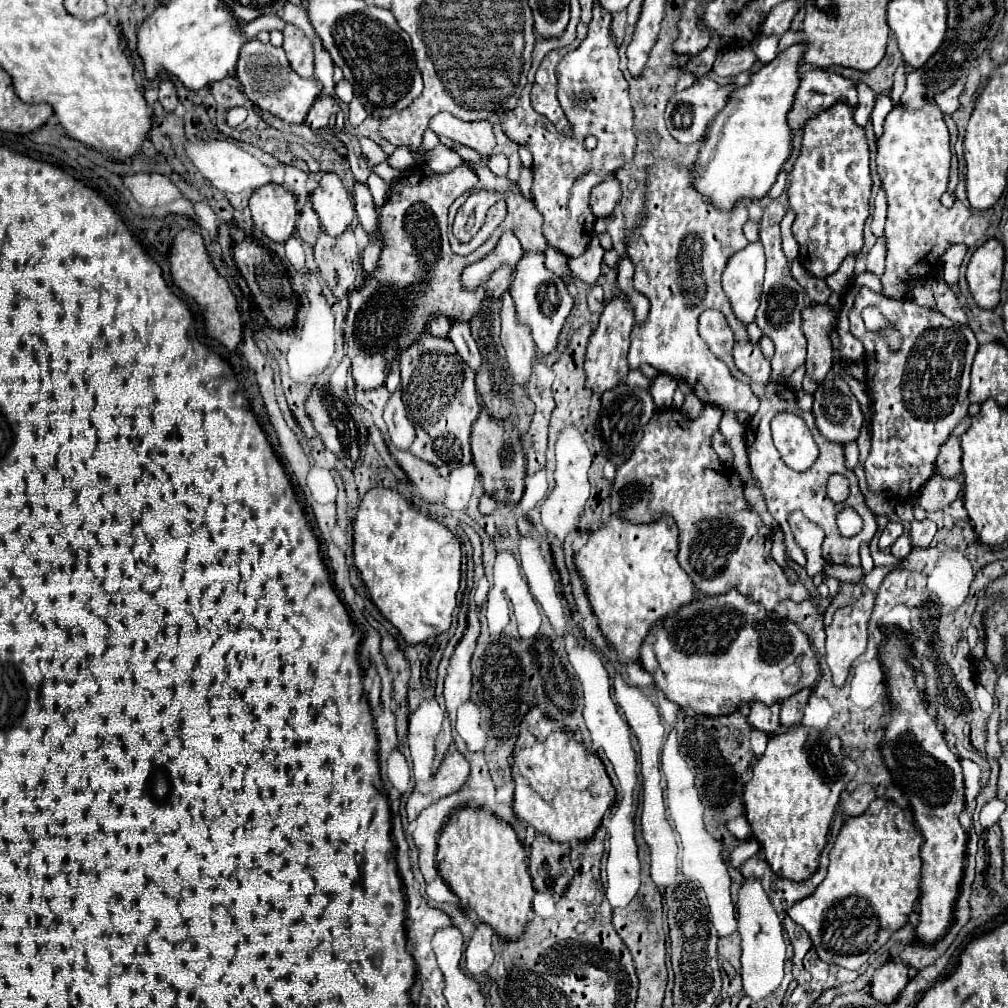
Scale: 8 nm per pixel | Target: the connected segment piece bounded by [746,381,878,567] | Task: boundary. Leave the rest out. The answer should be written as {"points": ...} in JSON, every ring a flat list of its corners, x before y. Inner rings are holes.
{"points":[[768,381,766,385,758,385,758,383,750,383,752,385,752,391,758,395,760,399,760,409,754,417,750,417,750,421,746,423,746,449,748,449,748,457,750,457,750,469,754,473,754,477,760,481,760,487,762,487,762,493,766,497,766,505,768,505,768,511,774,515,774,519,780,523,784,535,786,535,786,553,788,557,798,563,798,565,806,565,806,555,804,551,796,545,794,541,794,535,792,535,792,529,788,525,788,515,792,513,792,509,802,509,806,513,808,519,812,519,814,523,822,525,824,531,826,531,826,539,824,539,824,545,822,545,822,557,826,563,836,563,836,565,844,565,844,563,860,563,860,545,862,543,870,543,876,529,878,529,878,521,876,521,876,515,868,509,866,501,864,501,864,495,860,493,860,487,858,487,858,479,854,475,852,469,846,467,844,463,844,445,840,443,830,443,828,439,822,439,820,431,816,429,816,423,814,423,814,415,808,413,808,411,802,411,796,403,796,395,792,391,792,387,788,383,778,383,778,381],[778,411,792,411,796,415,800,415,806,425,810,427,818,447,820,447,820,457,816,459,816,463,808,469,808,471,794,471,790,469,778,455,774,443,772,443,772,433,770,433,770,421,772,417,778,413],[832,473,842,473,846,475,846,479,850,481,850,497,844,501,844,503,834,503,828,493,826,493,826,483,828,483,828,477],[846,507,852,507,864,521,862,525,862,531,854,537,842,537,840,535,840,529,836,525,836,515,846,509]]}

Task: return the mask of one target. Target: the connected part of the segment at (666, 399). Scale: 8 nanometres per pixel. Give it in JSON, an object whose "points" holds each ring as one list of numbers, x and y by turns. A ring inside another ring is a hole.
{"points":[[658,373,652,381,650,381,650,393,658,405,658,409,664,409,664,407,672,407,672,395,678,387,678,381,670,375,662,375]]}

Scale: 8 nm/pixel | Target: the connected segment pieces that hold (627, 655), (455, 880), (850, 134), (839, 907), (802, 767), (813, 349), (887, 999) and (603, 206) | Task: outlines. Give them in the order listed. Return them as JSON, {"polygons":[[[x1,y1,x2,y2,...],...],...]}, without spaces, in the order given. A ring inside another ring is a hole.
{"polygons":[[[614,513,608,523,590,531,586,545,576,553,576,567,586,583,600,629,622,663,638,663,640,645,654,623,694,599,692,579,682,571,676,555,678,527,670,515,652,523,630,523]],[[458,807,440,833,436,859,440,875,458,895,462,909,472,909,472,915,476,915,478,921,488,923,504,939,514,939,522,933,524,923,532,913,532,897,536,891,528,873,526,851,510,823,500,821,496,815,484,813,480,807]],[[834,103,804,127,802,153,790,175,788,199,796,211,792,231,800,245,800,259,814,277,826,279,846,255,860,253,864,245,862,229,870,215,872,187,868,155,866,133,854,123,852,107,846,103]],[[876,798,862,815,850,817,842,825,836,845,830,851,830,867,826,879,816,887,810,897,794,903,788,909,788,915,808,931,816,953,824,963,840,965,844,969,860,969,868,961,868,957,876,953,892,937,892,933,908,921,908,915,914,911,914,903,920,897,921,834,914,824,906,819,904,810,899,806,893,805,892,813,895,815,892,817,888,817,886,813,886,799]],[[796,725,768,741,764,755,752,767,752,779,744,787,744,803,752,831,764,849,764,859,776,875,804,881,816,873,846,783,842,741,834,731,806,731,806,727]],[[810,303,802,311,802,331,808,339,808,355,806,355,806,373,814,377,818,383,826,377,832,367,832,345,830,345,830,329,836,323,836,313,828,305]],[[888,961,880,969,876,969,872,977,872,995,880,1003,888,1005,900,995,908,981,910,981,908,967,902,961]],[[606,177,592,189,590,207,596,217,608,217,620,201,620,183,616,177]]]}

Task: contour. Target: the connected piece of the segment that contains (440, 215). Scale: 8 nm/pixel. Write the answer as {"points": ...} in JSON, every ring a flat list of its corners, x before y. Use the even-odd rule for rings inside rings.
{"points":[[422,165,418,169,412,169,408,173,408,177,402,177,394,183,394,187,390,189,390,197,384,203,384,207,380,209,380,217,382,217,382,235,384,235,384,245,382,245,382,255,380,255,380,265,374,271,374,275,370,279,364,281,360,291,350,293,350,309,348,309,348,317,344,323,344,339,346,339,346,349,348,349,348,357,352,361,352,377,356,381,356,385,360,389,376,389,380,385,384,385,390,363,396,355,400,355,402,349,410,347,414,343,414,339,418,339,418,335,422,331,426,331,426,323,430,313,444,313,448,317,458,317,462,321,470,321,476,313,476,309,482,307,482,301,490,295,490,297,500,297,502,293,508,291,513,271,508,266,502,266,492,273,492,279,484,281,482,287,476,287,474,291,466,291,466,287,460,285,460,275,462,271,478,261,484,259,498,243,504,229,512,229,516,233,516,237,520,239,520,244,525,251,544,252,548,247,544,235,542,235,542,215,536,211,534,203,520,197,520,201,510,201,508,203,508,215,506,219,498,225,498,229,492,233,492,237,480,247,476,249,476,253,472,253,470,257,460,257,456,253,452,253,450,245,448,245,448,233,446,233,446,219,448,219,448,207,468,189,472,189,476,185,476,173,462,165,450,173,434,173,428,165]]}

